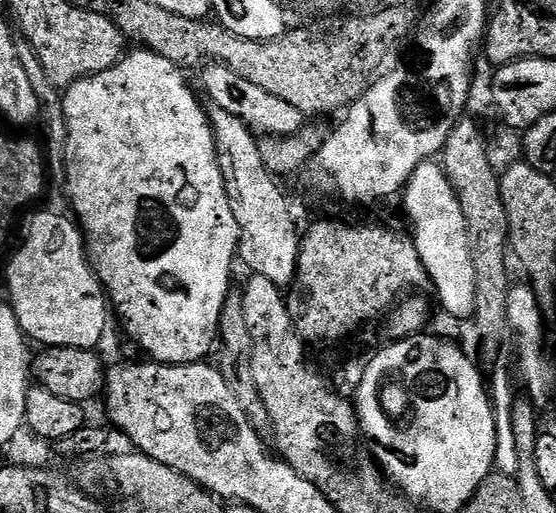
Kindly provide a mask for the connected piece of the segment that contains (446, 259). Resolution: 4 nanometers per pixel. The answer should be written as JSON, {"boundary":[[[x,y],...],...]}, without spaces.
{"boundary":[[[438,162],[423,163],[411,174],[401,192],[403,207],[415,222],[415,248],[427,270],[430,284],[439,293],[439,303],[455,319],[470,320],[477,301],[477,272],[473,270],[473,253],[469,249],[469,229],[465,213],[447,174]]]}

